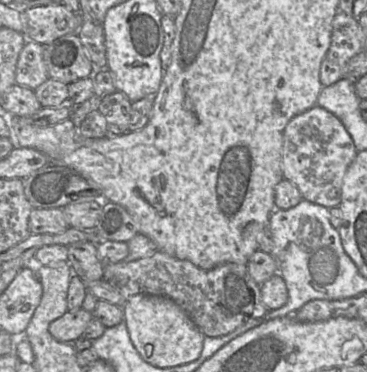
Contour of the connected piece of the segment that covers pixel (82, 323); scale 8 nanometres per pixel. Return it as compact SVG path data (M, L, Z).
M83 308L67 311L63 316L50 323L49 333L59 342L74 343L82 338L93 318L93 313Z

